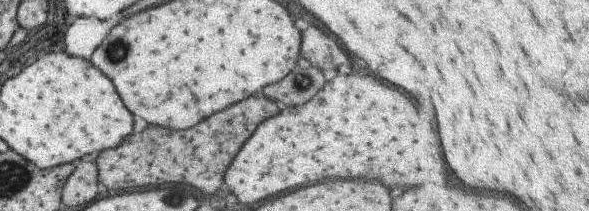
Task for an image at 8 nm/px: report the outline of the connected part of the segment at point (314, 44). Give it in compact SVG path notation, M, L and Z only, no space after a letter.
M308 26L302 32L299 53L316 68L324 68L324 64L348 64L348 56L344 50L320 28Z

